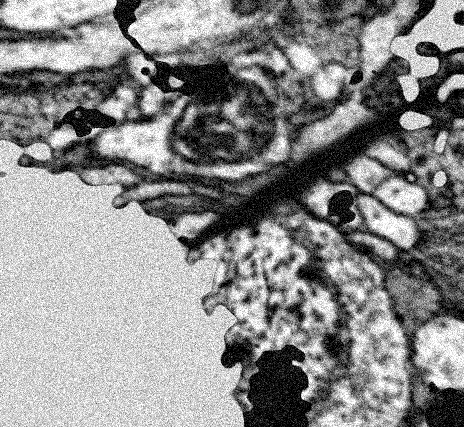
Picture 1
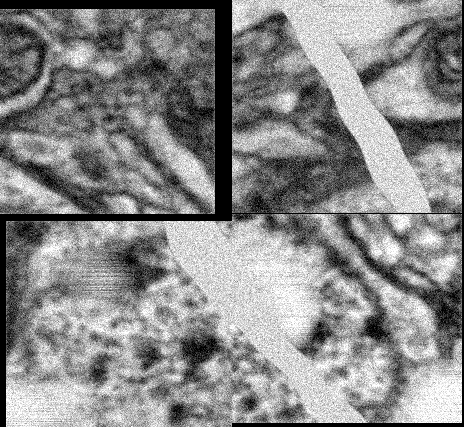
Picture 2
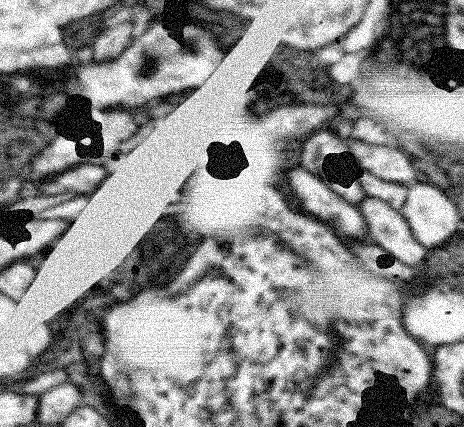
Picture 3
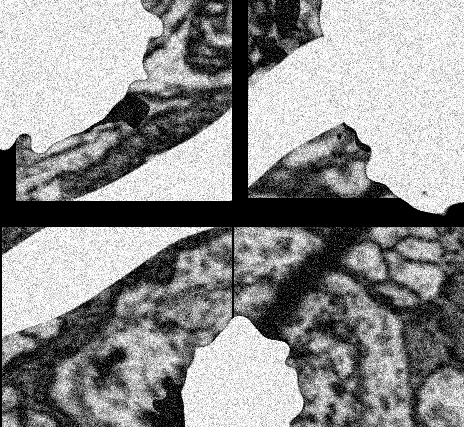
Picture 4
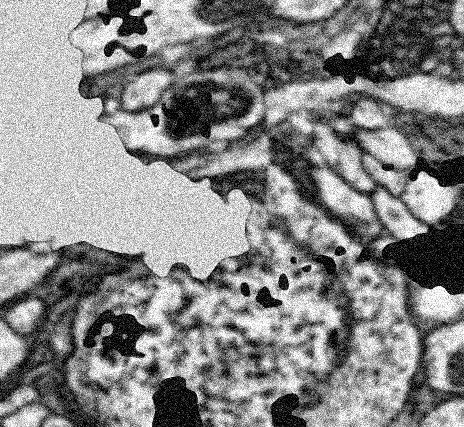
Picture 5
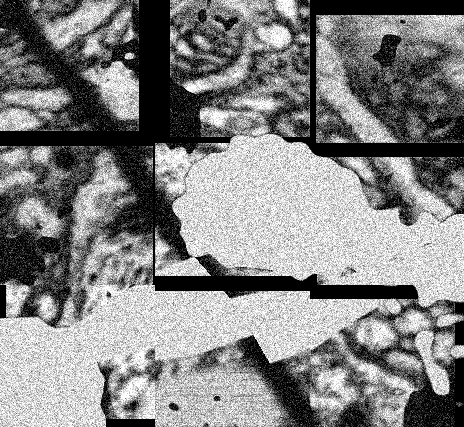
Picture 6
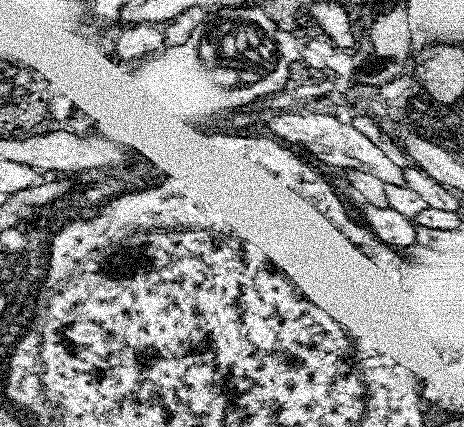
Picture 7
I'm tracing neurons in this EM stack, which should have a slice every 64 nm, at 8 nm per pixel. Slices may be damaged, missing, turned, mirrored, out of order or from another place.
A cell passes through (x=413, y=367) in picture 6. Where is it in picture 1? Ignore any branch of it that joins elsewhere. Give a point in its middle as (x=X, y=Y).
(x=374, y=244)

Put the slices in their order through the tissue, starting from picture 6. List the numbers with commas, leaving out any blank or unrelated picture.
6, 2, 7, 4, 1, 5, 3

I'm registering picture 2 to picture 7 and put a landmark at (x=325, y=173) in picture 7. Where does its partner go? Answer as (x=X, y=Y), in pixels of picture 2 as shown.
(x=75, y=196)

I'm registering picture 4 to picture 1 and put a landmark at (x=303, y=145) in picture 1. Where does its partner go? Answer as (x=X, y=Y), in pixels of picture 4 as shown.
(x=339, y=144)

